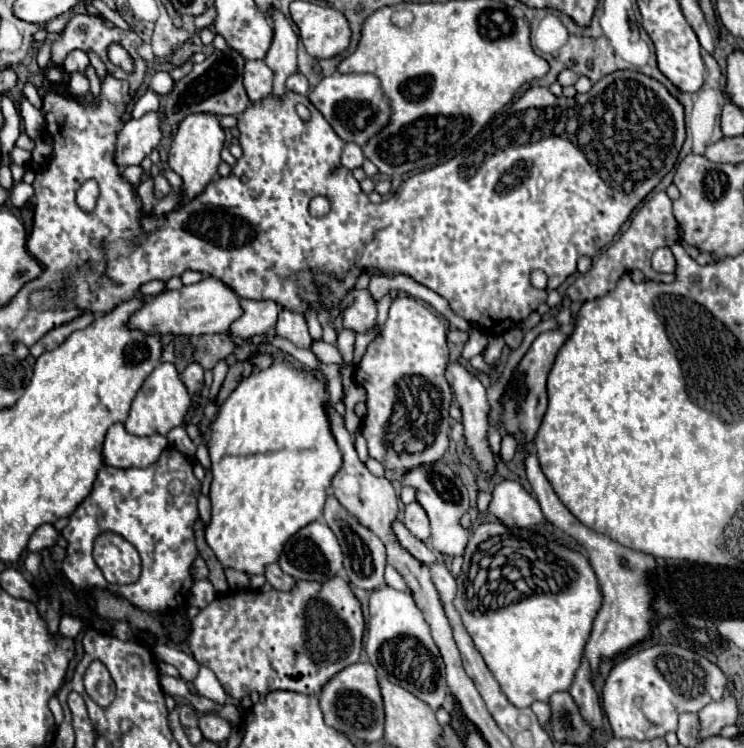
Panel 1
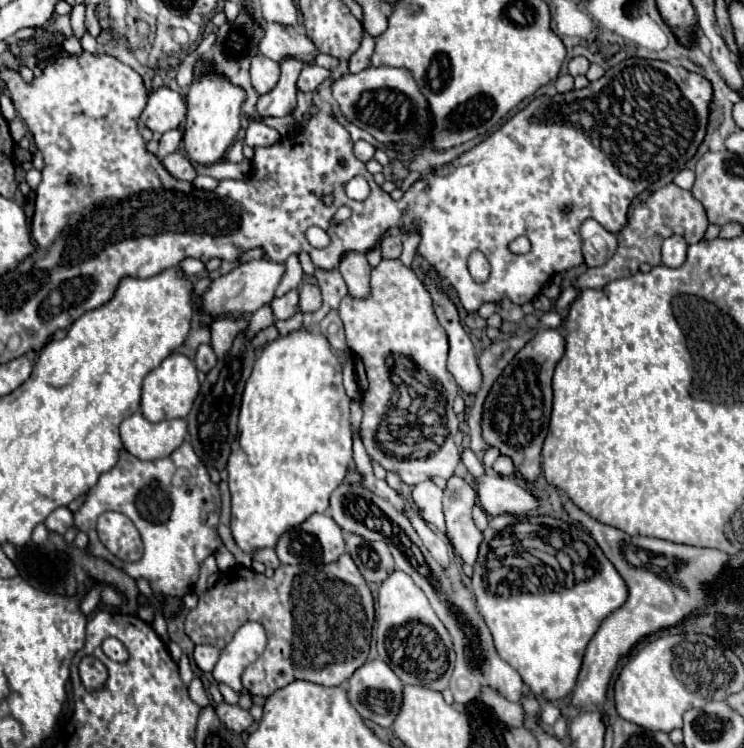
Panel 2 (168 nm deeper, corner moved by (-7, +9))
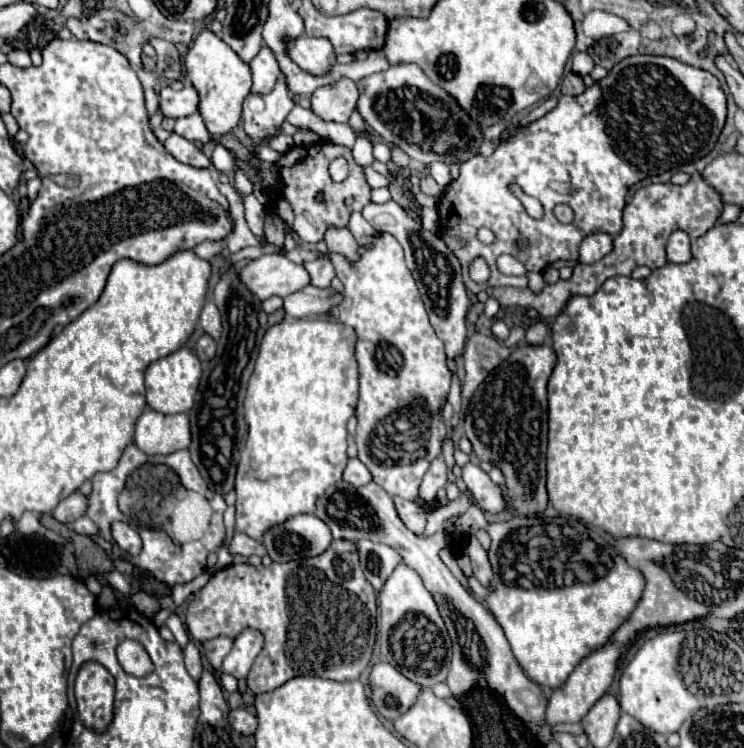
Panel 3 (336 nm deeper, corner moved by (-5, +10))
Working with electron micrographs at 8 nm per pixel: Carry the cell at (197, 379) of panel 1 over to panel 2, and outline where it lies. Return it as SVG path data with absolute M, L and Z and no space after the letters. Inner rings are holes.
M200 345L200 347L198 347L198 353L196 353L194 363L196 363L196 369L198 369L198 371L208 373L208 371L216 365L216 357L214 357L212 347L210 347L210 345Z

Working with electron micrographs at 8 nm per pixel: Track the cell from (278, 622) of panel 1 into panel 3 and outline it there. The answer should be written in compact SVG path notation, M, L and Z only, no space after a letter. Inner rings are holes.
M332 540L332 544L328 546L326 552L322 552L320 556L316 558L304 558L304 560L292 560L292 562L286 562L286 564L278 564L278 562L272 562L270 566L250 566L250 564L232 564L224 570L220 570L218 574L214 574L208 584L204 588L200 588L190 606L188 606L188 614L186 614L186 626L188 626L188 632L192 636L194 642L206 642L210 638L216 638L216 636L230 636L230 638L236 638L242 630L246 628L252 628L252 630L258 630L262 632L264 636L264 648L262 652L258 654L258 658L254 660L252 664L252 670L248 674L248 688L254 692L254 694L264 694L264 692L270 692L278 686L282 686L284 682L288 682L290 678L294 676L320 676L320 678L330 678L330 680L356 680L364 668L368 666L370 662L370 656L372 656L372 650L374 650L374 638L376 638L376 594L374 594L374 588L370 586L370 582L366 582L364 574L362 574L362 568L360 568L360 562L358 562L358 550L356 550L356 544L350 542L350 540Z

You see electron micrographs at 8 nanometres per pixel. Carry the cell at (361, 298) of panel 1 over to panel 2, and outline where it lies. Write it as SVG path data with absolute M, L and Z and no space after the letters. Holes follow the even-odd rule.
M344 255L338 267L340 275L348 285L348 295L356 299L370 297L370 271L372 267L366 261L366 255Z

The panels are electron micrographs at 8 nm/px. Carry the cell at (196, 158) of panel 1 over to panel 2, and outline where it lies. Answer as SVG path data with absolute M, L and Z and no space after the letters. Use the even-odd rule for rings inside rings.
M202 63L194 71L194 81L186 95L186 119L182 123L184 127L184 149L190 161L202 163L206 167L218 163L224 159L226 149L234 143L236 133L240 131L240 107L246 99L246 93L240 87L234 87L228 83L222 75L212 75L208 71L208 63Z

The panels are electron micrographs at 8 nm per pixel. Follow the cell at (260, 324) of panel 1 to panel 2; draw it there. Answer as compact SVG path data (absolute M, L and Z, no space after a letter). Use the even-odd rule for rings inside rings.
M292 289L282 297L274 297L270 301L270 307L272 307L272 313L274 313L276 319L288 319L298 311L296 303L298 303L298 291Z

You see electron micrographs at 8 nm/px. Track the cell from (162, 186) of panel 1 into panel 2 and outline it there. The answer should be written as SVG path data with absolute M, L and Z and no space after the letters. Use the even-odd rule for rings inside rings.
M170 153L164 157L162 161L164 169L174 177L174 179L182 179L182 181L192 181L196 177L196 171L190 163L190 159L182 153Z

